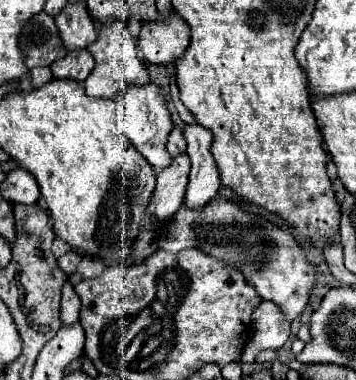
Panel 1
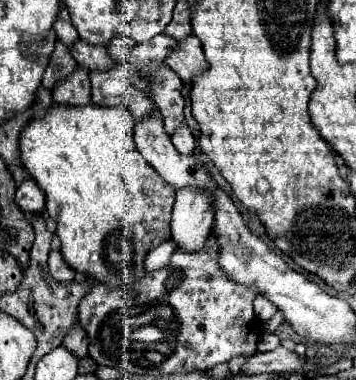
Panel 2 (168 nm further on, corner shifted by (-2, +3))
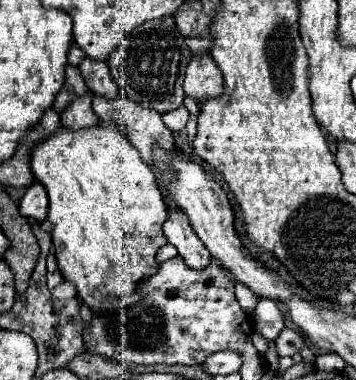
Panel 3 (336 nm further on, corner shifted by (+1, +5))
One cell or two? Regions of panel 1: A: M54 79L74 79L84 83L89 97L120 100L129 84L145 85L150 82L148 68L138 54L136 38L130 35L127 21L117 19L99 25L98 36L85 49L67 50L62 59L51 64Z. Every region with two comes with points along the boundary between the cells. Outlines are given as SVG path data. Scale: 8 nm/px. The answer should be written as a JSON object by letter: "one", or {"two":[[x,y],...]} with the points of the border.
{"A":{"two":[[86,48],[94,58],[94,67],[84,82]]}}

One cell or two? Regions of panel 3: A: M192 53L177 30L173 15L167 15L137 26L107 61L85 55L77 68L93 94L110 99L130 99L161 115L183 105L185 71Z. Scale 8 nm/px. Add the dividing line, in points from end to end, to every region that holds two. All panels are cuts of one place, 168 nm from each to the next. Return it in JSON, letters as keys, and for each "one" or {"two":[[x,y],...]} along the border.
{"A":{"two":[[107,61],[106,64],[117,86],[120,97]]}}

